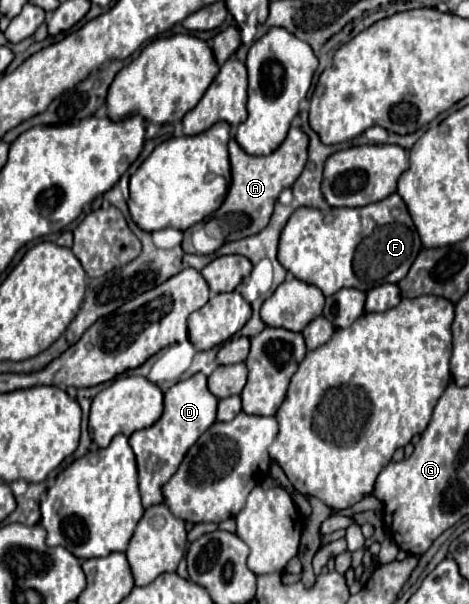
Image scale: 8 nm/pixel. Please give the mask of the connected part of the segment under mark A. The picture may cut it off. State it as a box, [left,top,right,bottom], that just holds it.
[213,128,309,242]

